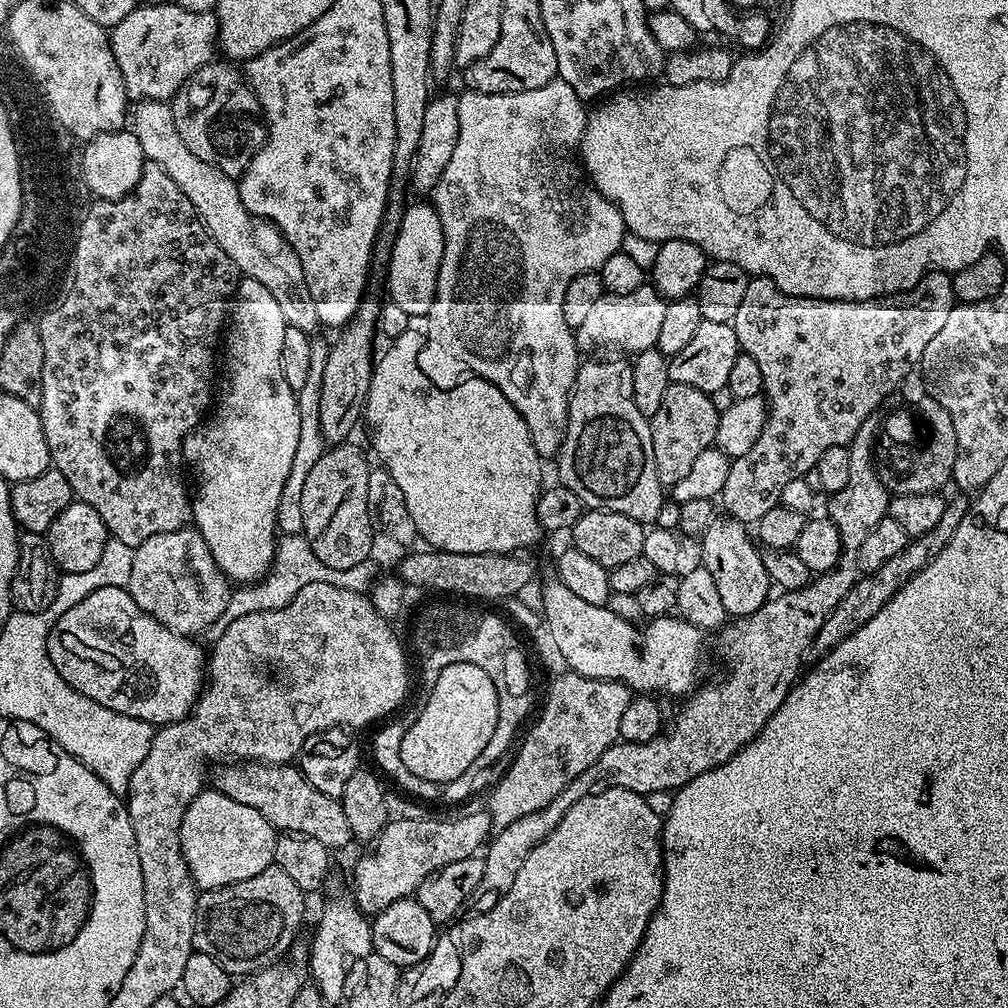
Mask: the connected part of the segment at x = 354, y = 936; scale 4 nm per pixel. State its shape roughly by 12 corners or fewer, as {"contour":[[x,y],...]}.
{"contour":[[345,877],[310,940],[310,976],[339,1005],[348,975],[374,952],[369,917]]}

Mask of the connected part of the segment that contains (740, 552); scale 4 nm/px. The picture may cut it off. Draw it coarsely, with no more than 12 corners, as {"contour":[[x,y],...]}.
{"contour":[[717,518],[699,544],[729,617],[774,583],[745,525]]}

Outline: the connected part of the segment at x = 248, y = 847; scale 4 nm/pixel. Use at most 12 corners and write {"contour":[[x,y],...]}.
{"contour":[[201,790],[180,845],[207,890],[273,867],[277,835],[254,806]]}

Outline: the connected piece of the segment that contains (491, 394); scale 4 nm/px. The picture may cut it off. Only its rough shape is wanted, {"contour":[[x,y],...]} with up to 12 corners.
{"contour":[[409,330],[366,424],[417,537],[515,552],[542,536],[540,464],[488,380],[447,392]]}

